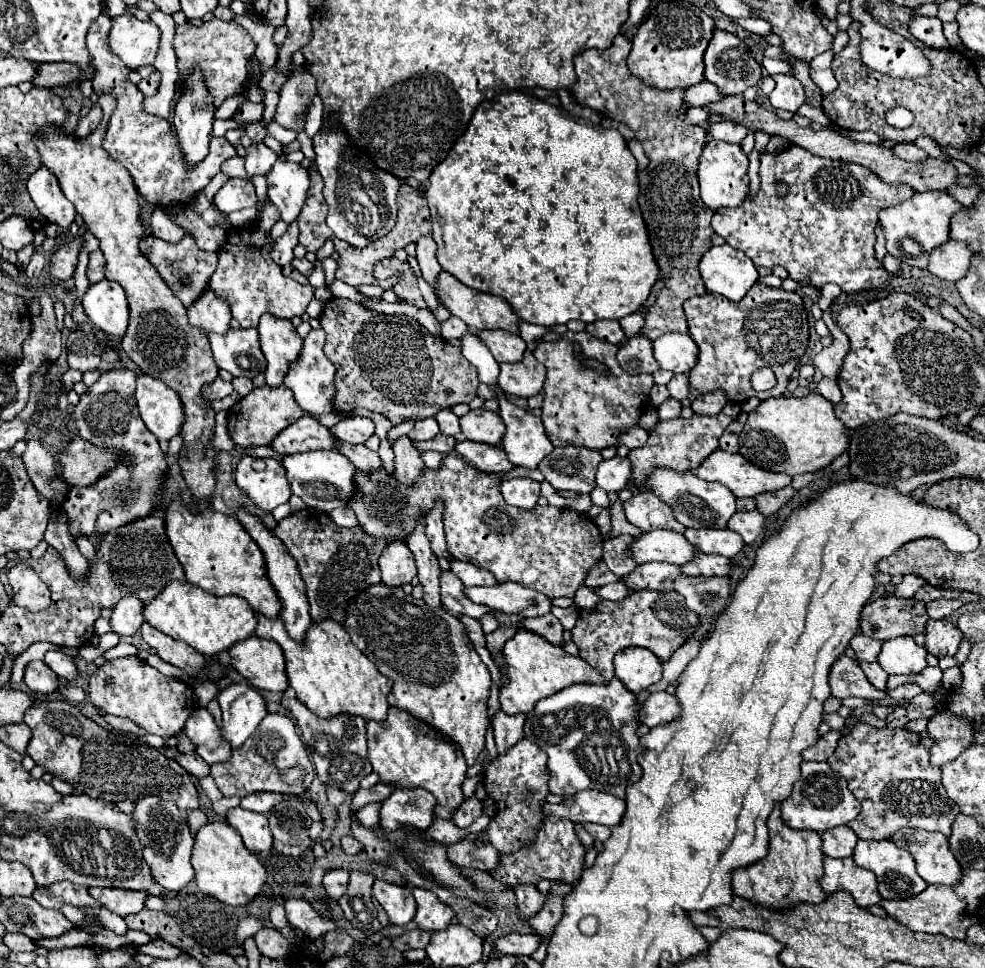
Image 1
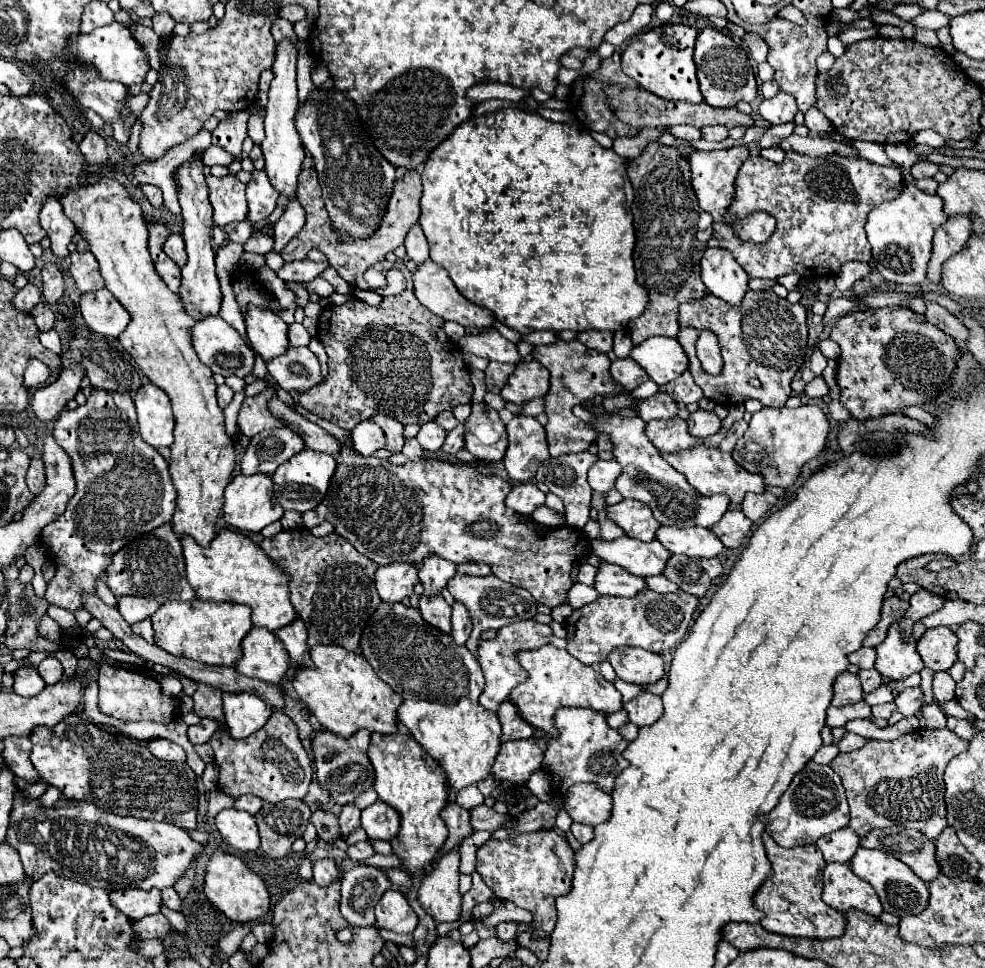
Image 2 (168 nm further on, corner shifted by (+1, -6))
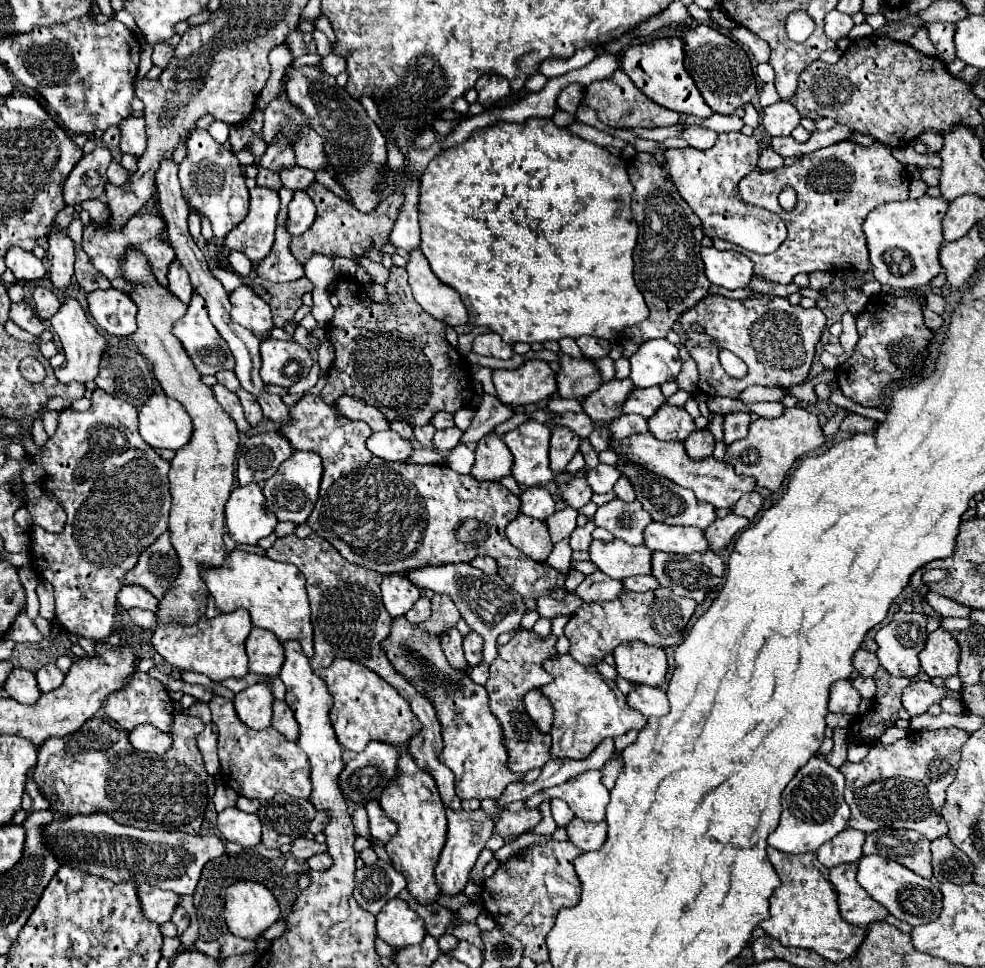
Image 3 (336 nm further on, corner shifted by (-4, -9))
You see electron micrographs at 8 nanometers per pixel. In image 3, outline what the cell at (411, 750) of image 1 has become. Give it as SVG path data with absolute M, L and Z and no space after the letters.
M408 744L400 746L400 774L396 774L396 782L386 786L384 794L380 796L380 806L386 816L398 824L398 834L386 844L392 866L406 878L408 892L420 904L432 904L438 898L434 866L446 842L446 810L434 778L414 764Z

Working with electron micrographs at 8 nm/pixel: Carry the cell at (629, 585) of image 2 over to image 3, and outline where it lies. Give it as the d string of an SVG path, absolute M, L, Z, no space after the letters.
M594 572L586 576L586 580L574 590L584 602L604 602L620 596L624 590L620 580L608 578L604 572Z

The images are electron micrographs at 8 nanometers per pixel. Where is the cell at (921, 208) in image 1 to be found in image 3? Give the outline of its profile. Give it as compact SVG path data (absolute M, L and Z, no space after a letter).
M922 196L918 200L882 204L868 214L864 234L872 272L880 284L914 290L928 286L930 280L942 272L938 250L942 246L942 218L946 212L948 202L944 198Z

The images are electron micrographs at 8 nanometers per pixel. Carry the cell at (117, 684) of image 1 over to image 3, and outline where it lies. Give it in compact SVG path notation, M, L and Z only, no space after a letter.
M134 672L126 686L112 692L106 698L106 706L104 706L106 716L118 724L124 732L132 732L132 728L140 726L140 724L152 724L162 732L170 732L170 724L172 724L172 716L174 716L174 702L168 694L168 690L154 678L150 678L148 674L142 672Z

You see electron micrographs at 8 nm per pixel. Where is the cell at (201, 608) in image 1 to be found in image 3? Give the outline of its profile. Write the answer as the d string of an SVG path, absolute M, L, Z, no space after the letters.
M240 608L230 614L218 614L216 618L198 618L192 626L176 626L176 622L168 626L156 626L152 632L152 644L158 654L178 670L192 670L206 674L214 682L222 682L230 676L242 678L248 674L248 658L244 650L244 642L252 630L248 610Z

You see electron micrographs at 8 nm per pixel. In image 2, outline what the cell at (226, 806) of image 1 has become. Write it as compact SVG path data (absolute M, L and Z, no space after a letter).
M211 791L211 797L209 797L209 815L215 817L219 813L219 809L227 809L227 807L233 807L233 797L229 795L223 795L223 791Z

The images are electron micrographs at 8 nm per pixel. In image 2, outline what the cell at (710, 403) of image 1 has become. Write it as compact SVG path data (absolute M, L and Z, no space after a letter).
M703 409L691 413L689 419L687 419L687 425L689 425L689 433L693 437L699 437L699 439L711 437L721 429L719 417L715 413L709 413L709 411L703 411Z

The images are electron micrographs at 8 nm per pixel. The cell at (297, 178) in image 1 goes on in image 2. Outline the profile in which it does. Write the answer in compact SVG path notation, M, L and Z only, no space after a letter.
M283 43L283 47L277 47L275 51L275 63L273 73L275 79L271 81L269 89L269 103L267 103L267 117L265 117L265 141L261 143L263 155L265 155L265 173L271 179L273 187L287 195L289 199L295 199L297 189L297 177L301 173L301 163L305 159L303 143L299 139L299 133L295 129L295 113L297 113L297 83L295 83L295 63L297 63L297 43Z

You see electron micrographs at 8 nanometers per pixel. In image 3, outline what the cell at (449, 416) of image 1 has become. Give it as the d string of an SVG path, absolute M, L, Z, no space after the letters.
M438 412L432 418L432 424L434 424L434 428L452 428L454 426L454 416L448 414L448 412Z

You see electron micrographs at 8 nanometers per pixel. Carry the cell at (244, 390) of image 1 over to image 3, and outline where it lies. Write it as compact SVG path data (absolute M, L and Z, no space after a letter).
M220 370L220 374L216 374L216 378L220 384L224 384L232 392L236 392L240 388L240 380L236 378L236 374L232 370Z

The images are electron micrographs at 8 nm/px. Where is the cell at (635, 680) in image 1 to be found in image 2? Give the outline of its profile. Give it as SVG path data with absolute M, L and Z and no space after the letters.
M639 647L613 649L609 653L609 663L613 665L613 669L621 681L635 683L635 685L655 683L665 675L661 655L639 649Z

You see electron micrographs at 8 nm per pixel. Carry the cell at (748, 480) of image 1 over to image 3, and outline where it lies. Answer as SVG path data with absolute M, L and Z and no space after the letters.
M650 432L646 434L634 434L622 442L610 442L610 446L620 454L622 460L636 462L664 478L670 478L682 488L690 488L698 500L712 504L714 508L732 508L736 500L740 500L742 494L748 494L756 488L756 480L748 476L734 474L732 466L728 466L724 460L716 460L714 456L704 458L704 462L694 462L684 454L684 444L680 442L662 442L656 440Z

